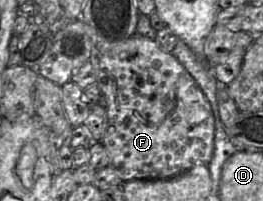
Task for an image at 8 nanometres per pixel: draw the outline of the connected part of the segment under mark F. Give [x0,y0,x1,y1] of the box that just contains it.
[94,34,215,182]

